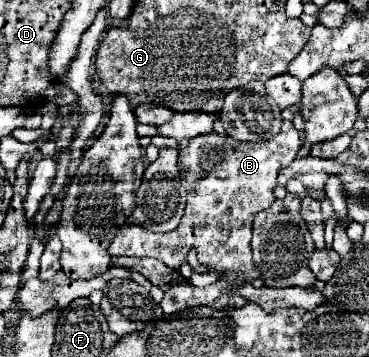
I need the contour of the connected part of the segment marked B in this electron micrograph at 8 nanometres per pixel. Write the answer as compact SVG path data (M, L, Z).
M290 121L283 122L281 133L273 139L259 143L243 143L231 137L223 139L215 131L191 139L179 155L179 163L189 163L189 169L183 169L183 175L189 175L189 205L179 229L171 233L153 233L131 223L119 229L107 253L111 257L153 257L177 271L193 249L197 251L197 259L215 273L231 269L243 273L251 281L257 279L261 273L251 253L253 217L275 201L273 189L277 185L277 173L291 165L301 146L299 132Z

